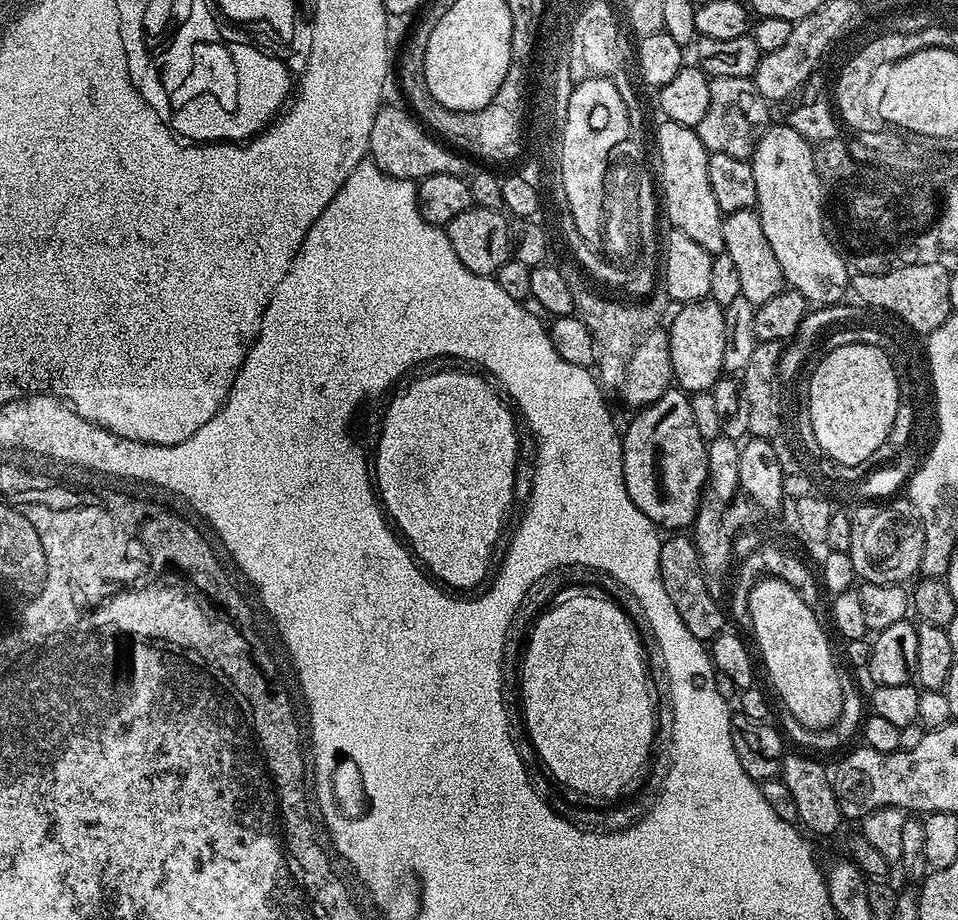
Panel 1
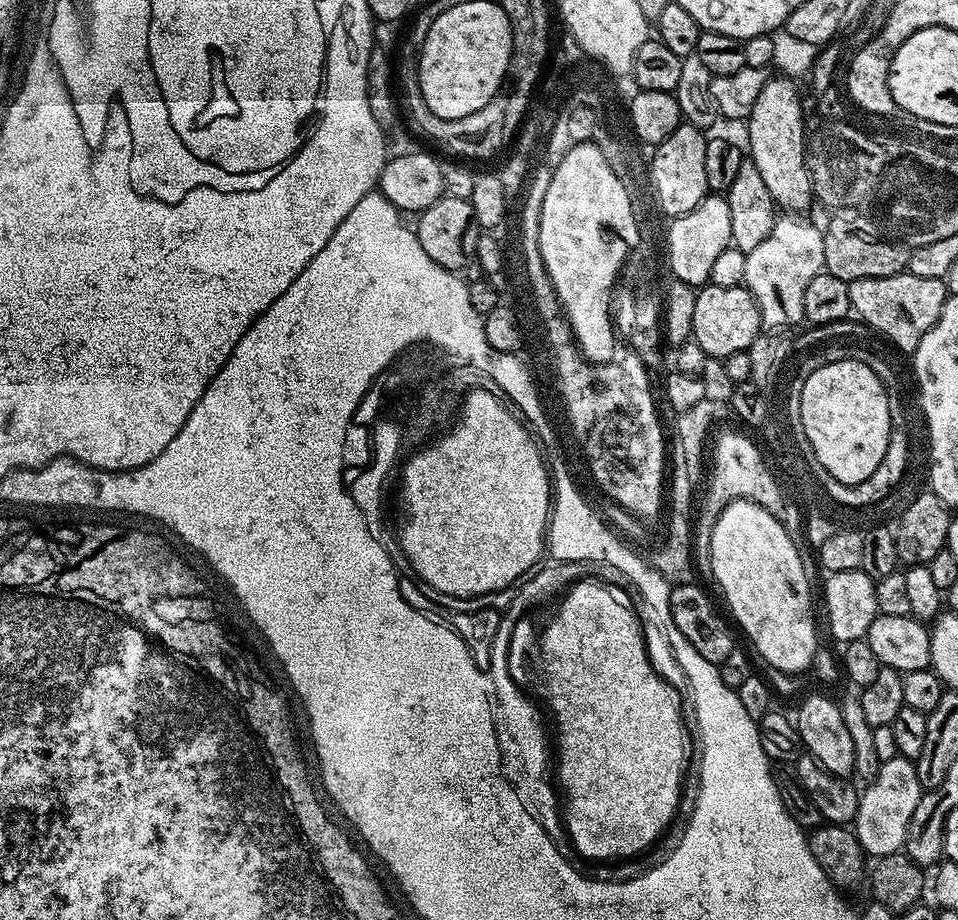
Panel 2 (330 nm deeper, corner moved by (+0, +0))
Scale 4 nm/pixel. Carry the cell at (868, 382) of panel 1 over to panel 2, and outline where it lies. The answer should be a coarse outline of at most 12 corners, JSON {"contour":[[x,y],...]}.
{"contour":[[856,360],[811,375],[802,423],[840,482],[865,482],[894,429],[888,389]]}

